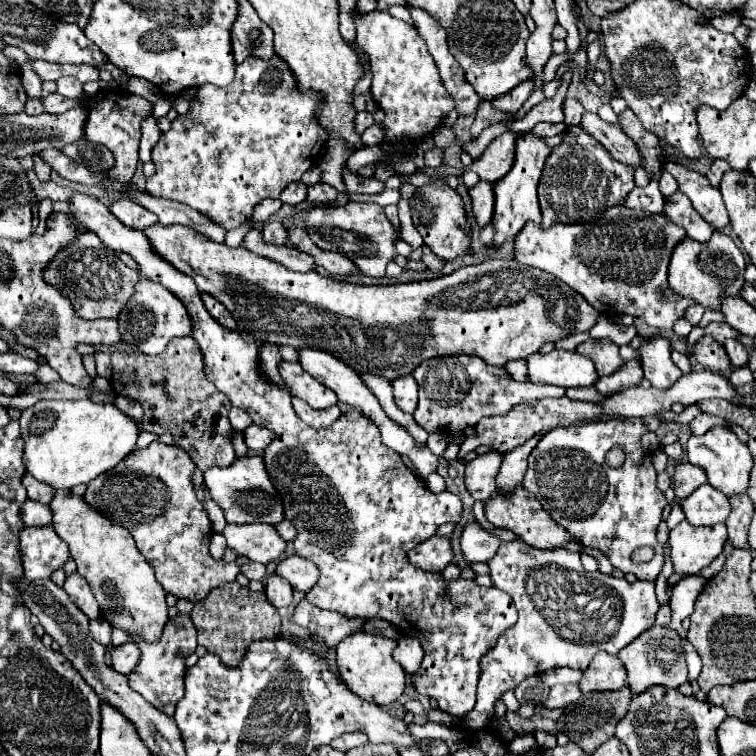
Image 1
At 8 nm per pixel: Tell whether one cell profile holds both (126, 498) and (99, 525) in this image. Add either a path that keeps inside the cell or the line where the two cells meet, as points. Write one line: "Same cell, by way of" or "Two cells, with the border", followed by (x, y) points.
Two cells, with the border (86, 500), (90, 507), (95, 508), (95, 510), (98, 510), (103, 516), (106, 516), (114, 523), (124, 526), (131, 533)

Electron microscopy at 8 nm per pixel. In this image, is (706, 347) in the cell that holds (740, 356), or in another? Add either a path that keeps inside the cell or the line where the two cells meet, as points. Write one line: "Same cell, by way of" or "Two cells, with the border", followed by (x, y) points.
Two cells, with the border (724, 345), (725, 350), (727, 351), (727, 356), (729, 357), (730, 363), (732, 364), (733, 368)

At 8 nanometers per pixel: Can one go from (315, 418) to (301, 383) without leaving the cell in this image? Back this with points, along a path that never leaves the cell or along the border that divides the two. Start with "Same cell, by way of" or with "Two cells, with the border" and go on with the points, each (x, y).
Two cells, with the border (292, 397), (303, 399), (307, 404), (309, 404), (309, 406), (312, 406), (313, 408), (318, 408), (319, 410), (330, 408), (334, 405), (337, 405)

